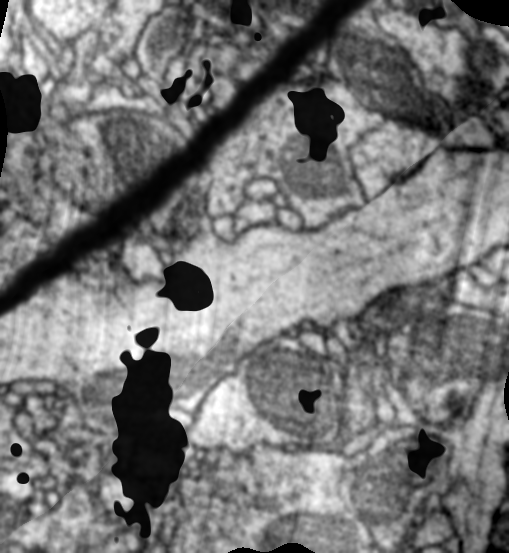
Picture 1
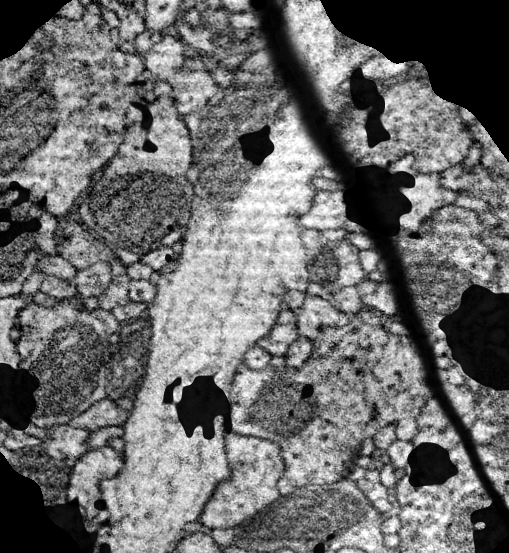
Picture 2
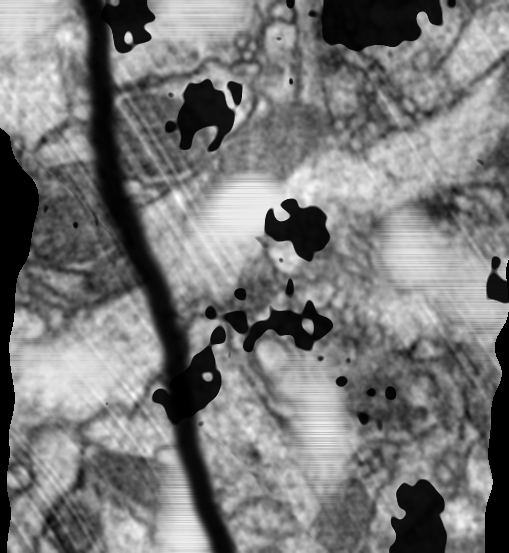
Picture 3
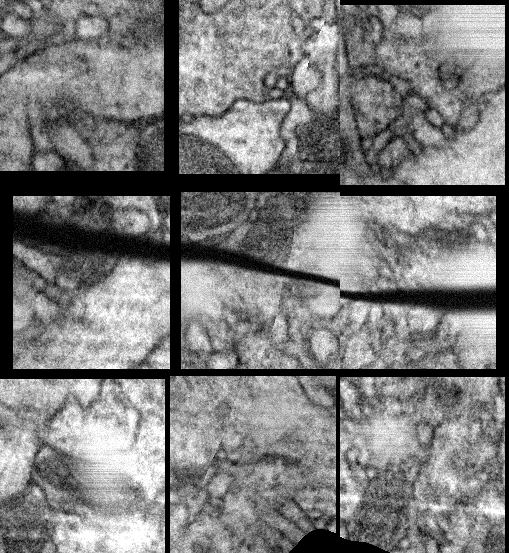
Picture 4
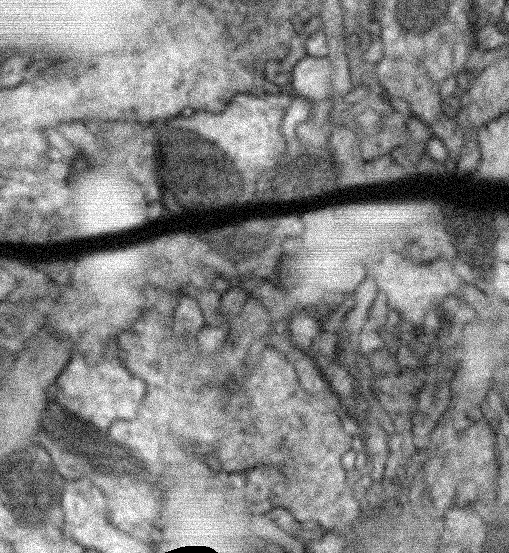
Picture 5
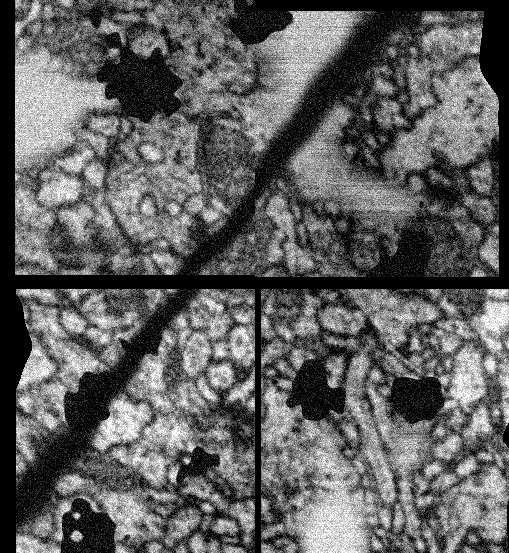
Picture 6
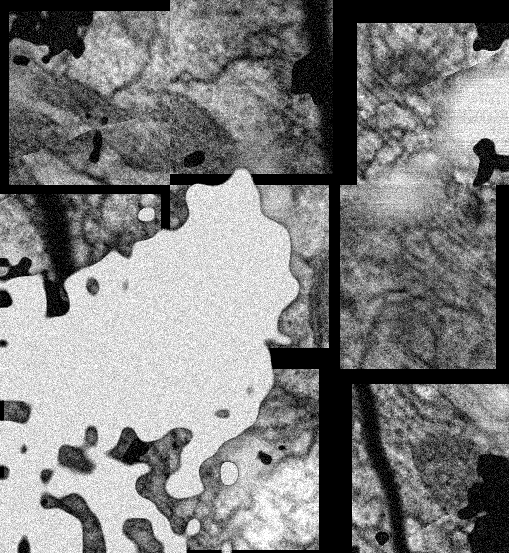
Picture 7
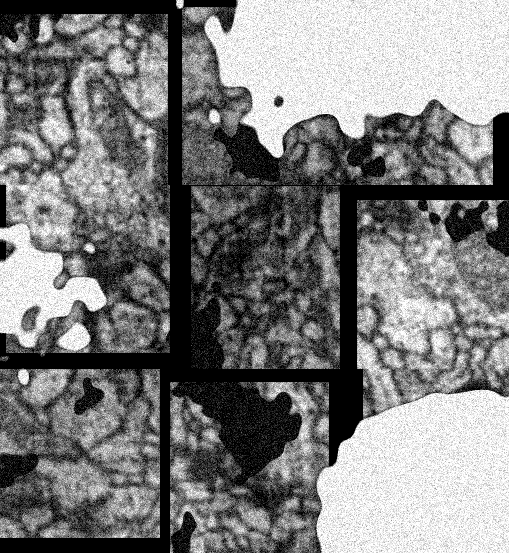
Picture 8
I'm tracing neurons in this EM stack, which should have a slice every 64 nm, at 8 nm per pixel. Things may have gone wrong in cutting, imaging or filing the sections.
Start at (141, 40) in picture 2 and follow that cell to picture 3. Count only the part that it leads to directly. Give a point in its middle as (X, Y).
(280, 11)

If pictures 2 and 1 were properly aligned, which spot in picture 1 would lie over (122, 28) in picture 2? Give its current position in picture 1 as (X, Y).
(165, 519)

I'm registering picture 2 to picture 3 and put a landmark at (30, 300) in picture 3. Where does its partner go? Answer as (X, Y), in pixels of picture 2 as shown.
(85, 447)

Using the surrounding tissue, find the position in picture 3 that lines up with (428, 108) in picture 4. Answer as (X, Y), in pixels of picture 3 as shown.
(400, 96)

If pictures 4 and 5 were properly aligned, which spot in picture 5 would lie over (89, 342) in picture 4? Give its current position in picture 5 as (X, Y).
(77, 304)

